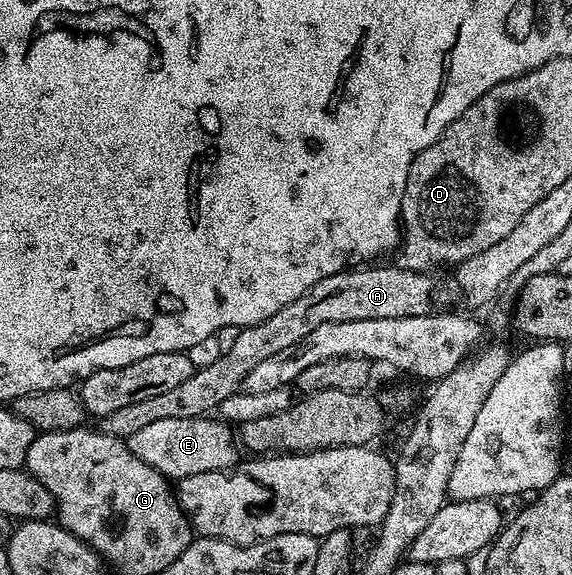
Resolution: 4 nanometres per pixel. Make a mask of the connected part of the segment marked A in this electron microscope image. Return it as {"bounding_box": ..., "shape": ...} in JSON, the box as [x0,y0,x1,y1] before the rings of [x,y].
{"bounding_box":[163,263,434,419],"shape":[[[396,263],[381,265],[378,269],[369,268],[373,267],[350,267],[343,273],[331,275],[327,279],[315,283],[315,287],[311,287],[303,295],[299,295],[299,299],[295,299],[295,303],[287,303],[287,307],[283,307],[283,311],[275,311],[275,315],[271,315],[271,319],[263,319],[254,325],[244,326],[238,332],[241,334],[234,339],[233,346],[230,349],[228,346],[222,352],[221,357],[215,359],[215,363],[211,363],[211,367],[194,369],[191,379],[185,380],[180,387],[167,391],[167,395],[163,398],[164,416],[191,419],[212,414],[228,396],[242,388],[247,375],[258,363],[263,363],[263,359],[267,359],[271,355],[279,355],[279,351],[285,350],[286,347],[295,347],[295,343],[299,343],[299,339],[307,339],[307,335],[311,335],[311,331],[315,331],[315,327],[321,326],[322,323],[343,323],[351,319],[414,317],[430,312],[434,308],[433,281],[429,273],[402,269]]]}

